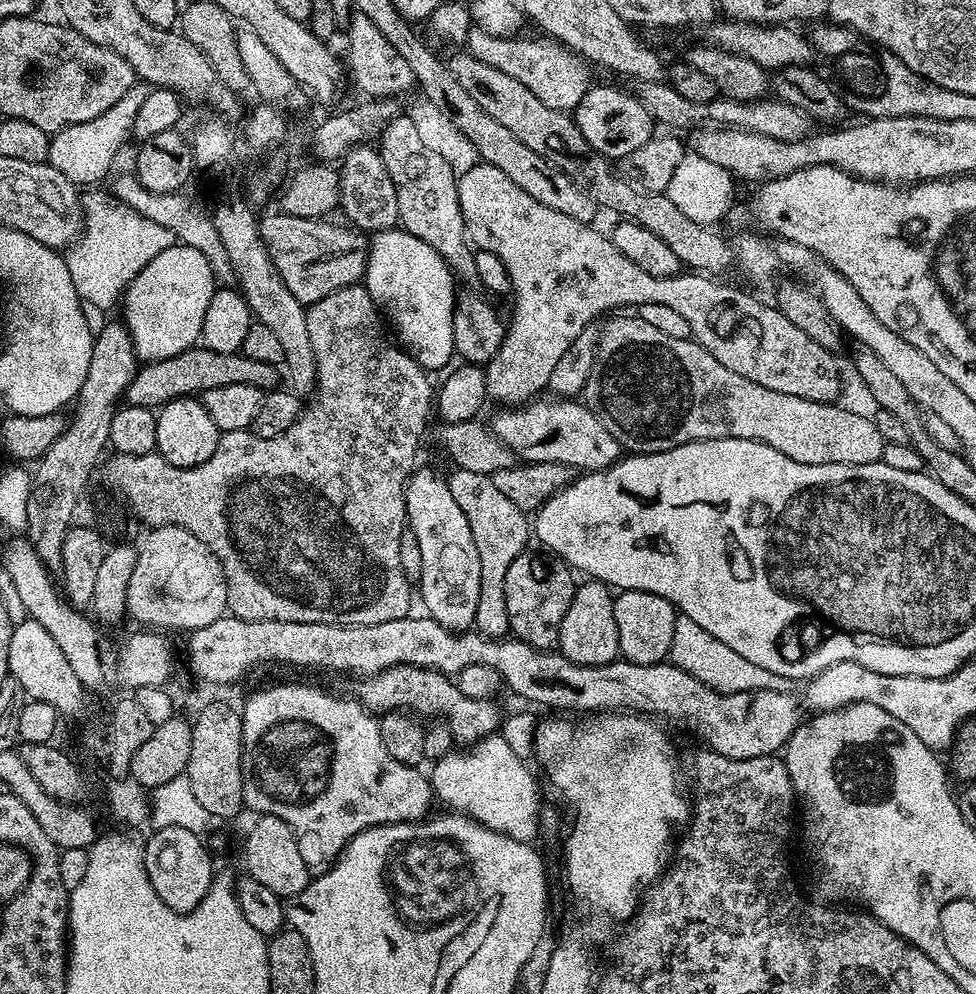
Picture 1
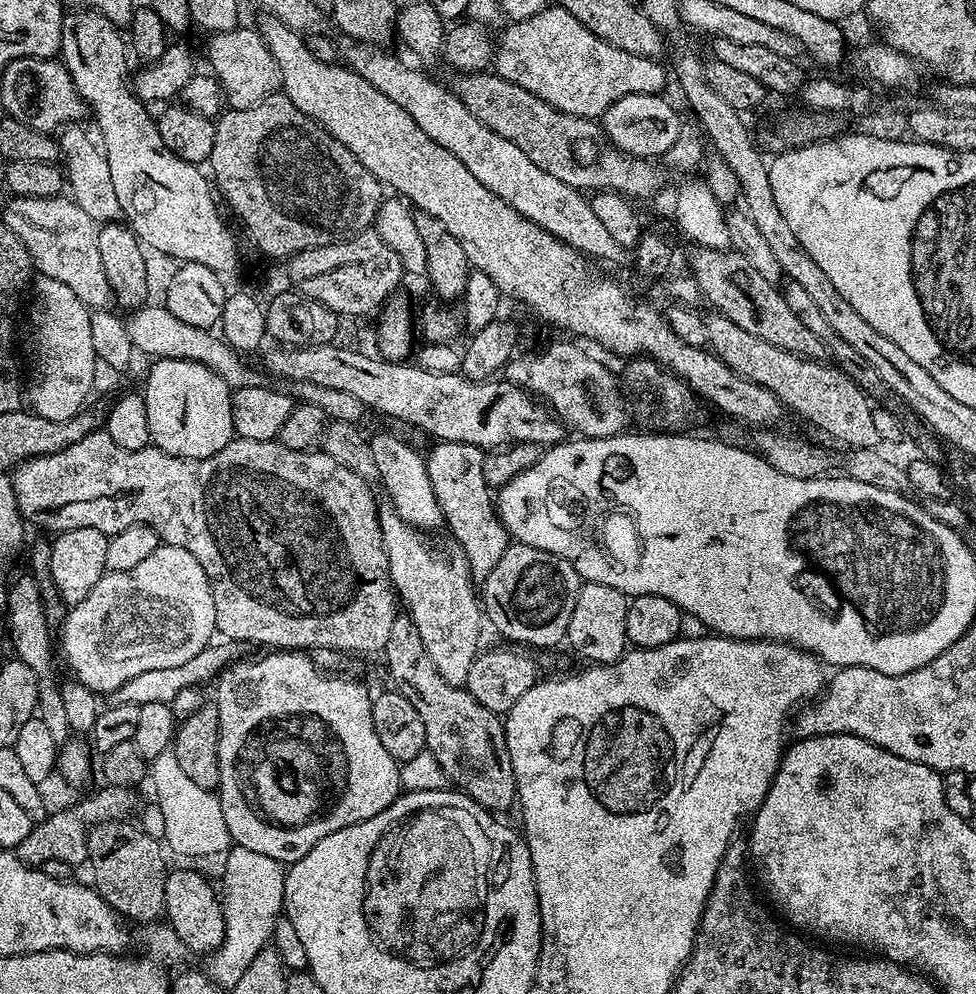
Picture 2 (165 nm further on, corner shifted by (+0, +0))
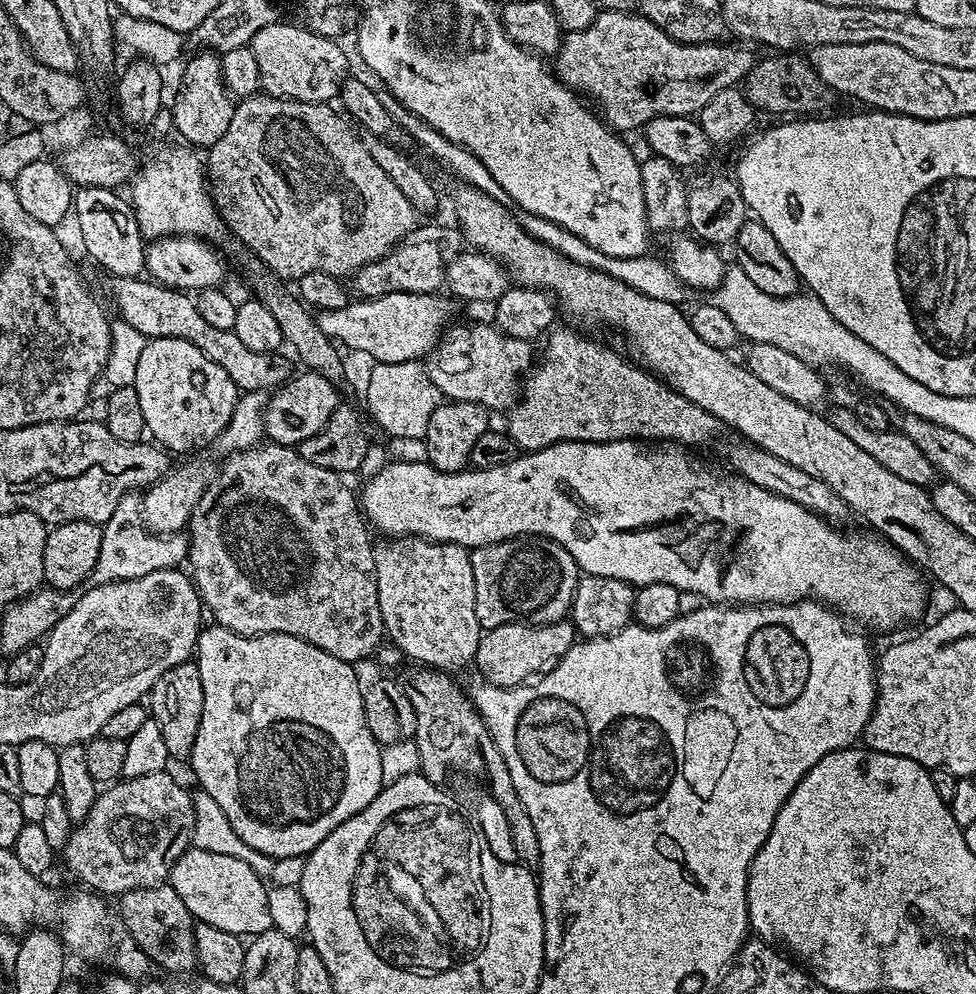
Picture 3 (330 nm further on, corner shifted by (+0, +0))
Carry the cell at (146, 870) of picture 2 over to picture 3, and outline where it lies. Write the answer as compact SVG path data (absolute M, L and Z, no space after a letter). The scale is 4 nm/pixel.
M165 882L154 887L130 890L119 897L118 904L120 904L118 916L123 923L124 931L130 934L130 938L134 938L134 942L138 942L142 954L146 954L155 967L158 965L168 972L184 972L180 974L191 973L188 971L197 967L194 919L184 905L184 901L169 883Z

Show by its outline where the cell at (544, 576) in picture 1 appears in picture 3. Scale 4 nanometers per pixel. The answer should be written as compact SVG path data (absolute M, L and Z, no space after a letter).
M521 536L471 549L476 591L476 610L480 626L487 630L507 624L558 624L569 615L576 589L576 581L582 573L574 558L558 542L539 536Z

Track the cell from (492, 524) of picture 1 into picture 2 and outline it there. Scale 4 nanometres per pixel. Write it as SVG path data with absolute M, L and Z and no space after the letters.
M445 440L433 443L432 453L427 453L428 473L430 474L430 486L434 486L434 498L438 498L438 506L444 515L446 528L452 531L456 539L455 547L463 553L466 562L469 563L470 574L473 581L482 582L490 578L490 570L498 566L502 554L506 554L510 543L508 531L496 511L493 489L488 487L485 476L482 474L482 462L485 449L467 444L466 442L446 442Z

